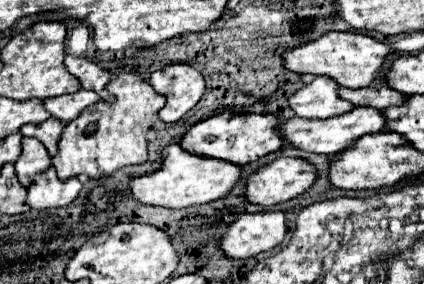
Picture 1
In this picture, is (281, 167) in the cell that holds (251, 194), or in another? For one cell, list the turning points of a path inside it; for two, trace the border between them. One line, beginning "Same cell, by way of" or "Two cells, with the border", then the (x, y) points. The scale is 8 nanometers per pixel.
Same cell, by way of (260, 193)

